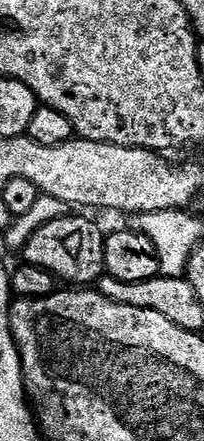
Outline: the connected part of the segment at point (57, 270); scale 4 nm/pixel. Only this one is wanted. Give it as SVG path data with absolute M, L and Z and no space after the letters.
M68 213L62 215L57 221L49 221L49 225L41 225L33 237L24 245L21 258L28 267L45 269L50 275L54 275L56 280L63 285L95 285L105 274L105 231L102 231L91 219L82 219L82 214Z

